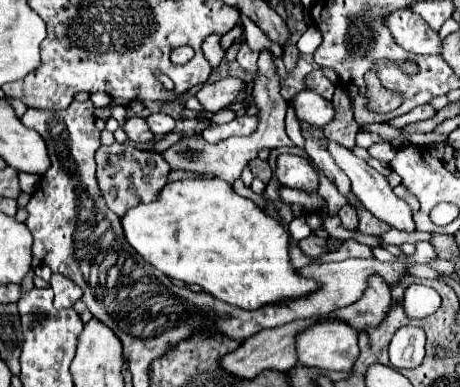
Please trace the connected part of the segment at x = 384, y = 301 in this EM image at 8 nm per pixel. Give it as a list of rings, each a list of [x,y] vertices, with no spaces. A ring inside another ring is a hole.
[[[374,273],[368,277],[368,287],[364,295],[356,303],[340,311],[334,311],[330,317],[342,319],[352,327],[356,327],[358,331],[364,331],[366,327],[372,327],[380,323],[380,319],[384,319],[388,305],[390,305],[390,289],[386,281]]]

